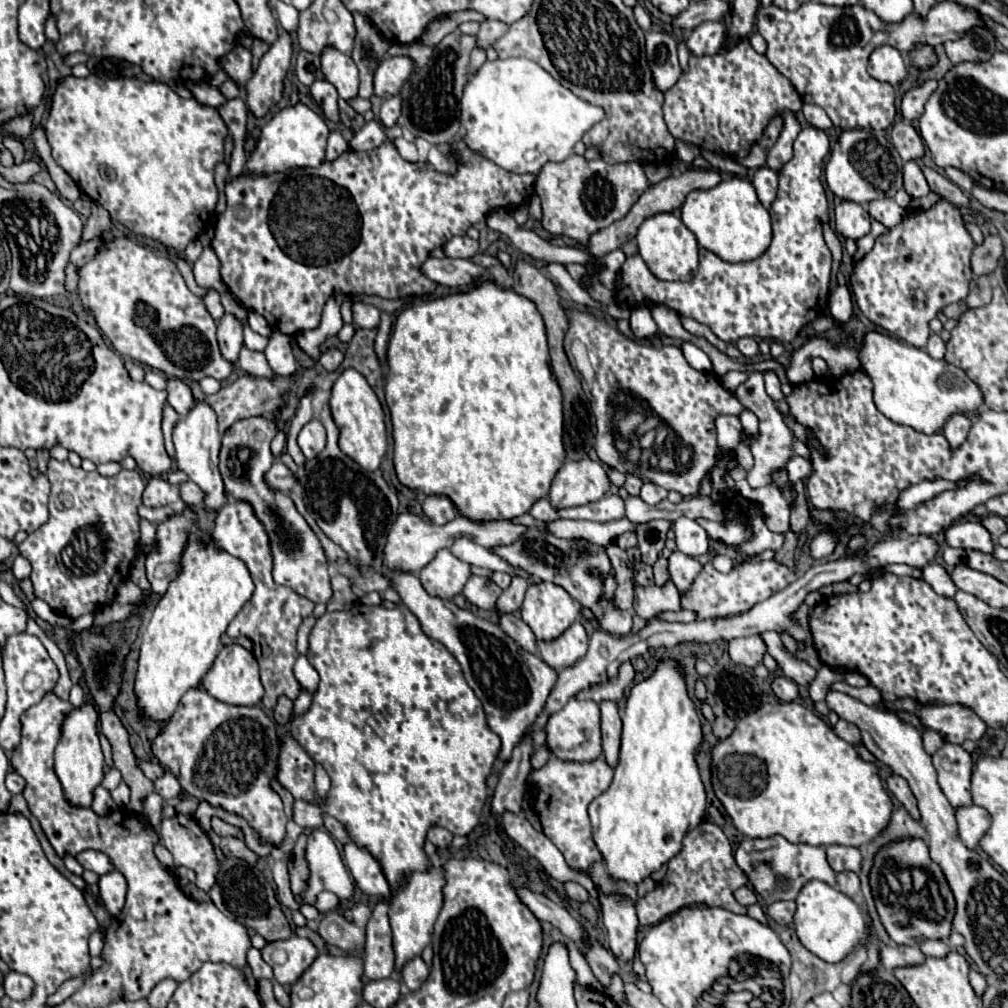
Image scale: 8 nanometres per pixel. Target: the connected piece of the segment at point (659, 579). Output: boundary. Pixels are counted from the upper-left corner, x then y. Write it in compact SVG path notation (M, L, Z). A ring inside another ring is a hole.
M659 556L659 560L653 564L653 572L655 572L655 584L657 586L665 586L669 582L669 568L667 568L667 558Z

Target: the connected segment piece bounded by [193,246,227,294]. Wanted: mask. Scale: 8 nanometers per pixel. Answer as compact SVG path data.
M209 246L203 250L203 254L199 256L199 260L193 264L193 274L195 274L195 282L199 286L213 288L219 294L227 292L227 286L223 284L221 274L219 274L219 260L217 260L215 252Z

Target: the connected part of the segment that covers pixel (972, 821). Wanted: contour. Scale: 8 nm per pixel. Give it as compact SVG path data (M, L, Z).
M967 806L955 810L955 818L959 824L959 836L963 844L969 850L975 850L991 826L989 812L981 806Z

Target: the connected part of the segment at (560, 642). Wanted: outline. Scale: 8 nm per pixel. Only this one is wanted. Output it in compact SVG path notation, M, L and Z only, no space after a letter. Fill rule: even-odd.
M581 622L569 626L561 636L555 640L537 640L539 656L553 668L561 670L573 666L581 656L585 656L589 646L589 636Z

